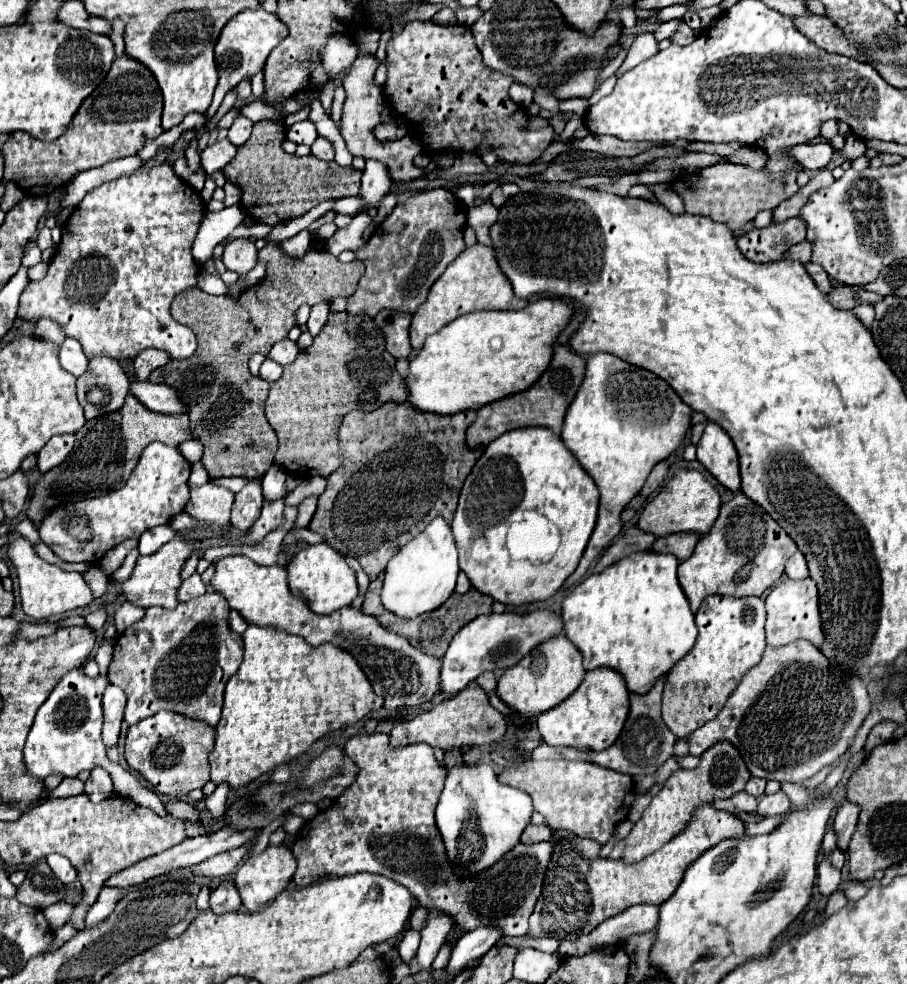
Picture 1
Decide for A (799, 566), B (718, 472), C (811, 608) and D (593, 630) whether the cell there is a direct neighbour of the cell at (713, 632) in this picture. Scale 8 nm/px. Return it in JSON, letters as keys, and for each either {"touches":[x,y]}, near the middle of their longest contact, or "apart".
{"A":"apart","B":"apart","C":{"touches":[764,623]},"D":{"touches":[692,645]}}

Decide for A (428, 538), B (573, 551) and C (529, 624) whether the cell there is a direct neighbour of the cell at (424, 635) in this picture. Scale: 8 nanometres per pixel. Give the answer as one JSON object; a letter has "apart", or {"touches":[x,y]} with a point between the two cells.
{"A":{"touches":[424,613]},"B":{"touches":[482,593]},"C":{"touches":[461,628]}}

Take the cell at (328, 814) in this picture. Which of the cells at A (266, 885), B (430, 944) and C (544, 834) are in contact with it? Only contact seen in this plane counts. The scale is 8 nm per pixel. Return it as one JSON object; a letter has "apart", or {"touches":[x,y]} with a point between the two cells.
{"A":{"touches":[295,859]},"B":{"touches":[443,911]},"C":{"touches":[535,843]}}

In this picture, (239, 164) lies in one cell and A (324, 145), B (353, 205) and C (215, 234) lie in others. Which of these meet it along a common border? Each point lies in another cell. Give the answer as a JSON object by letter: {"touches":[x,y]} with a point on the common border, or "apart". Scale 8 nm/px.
{"A":{"touches":[321,159]},"B":{"touches":[346,196]},"C":{"touches":[242,209]}}

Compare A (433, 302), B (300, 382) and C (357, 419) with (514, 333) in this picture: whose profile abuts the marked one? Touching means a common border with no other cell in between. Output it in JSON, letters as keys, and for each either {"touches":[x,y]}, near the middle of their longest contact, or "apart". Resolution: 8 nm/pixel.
{"A":{"touches":[468,313]},"B":{"touches":[408,389]},"C":{"touches":[438,413]}}

